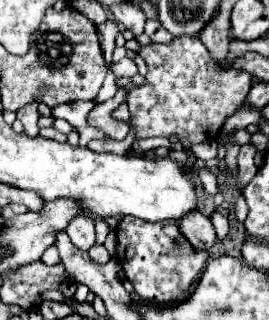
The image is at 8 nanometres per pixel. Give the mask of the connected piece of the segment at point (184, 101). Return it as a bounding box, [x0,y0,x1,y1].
[127,38,253,164]

